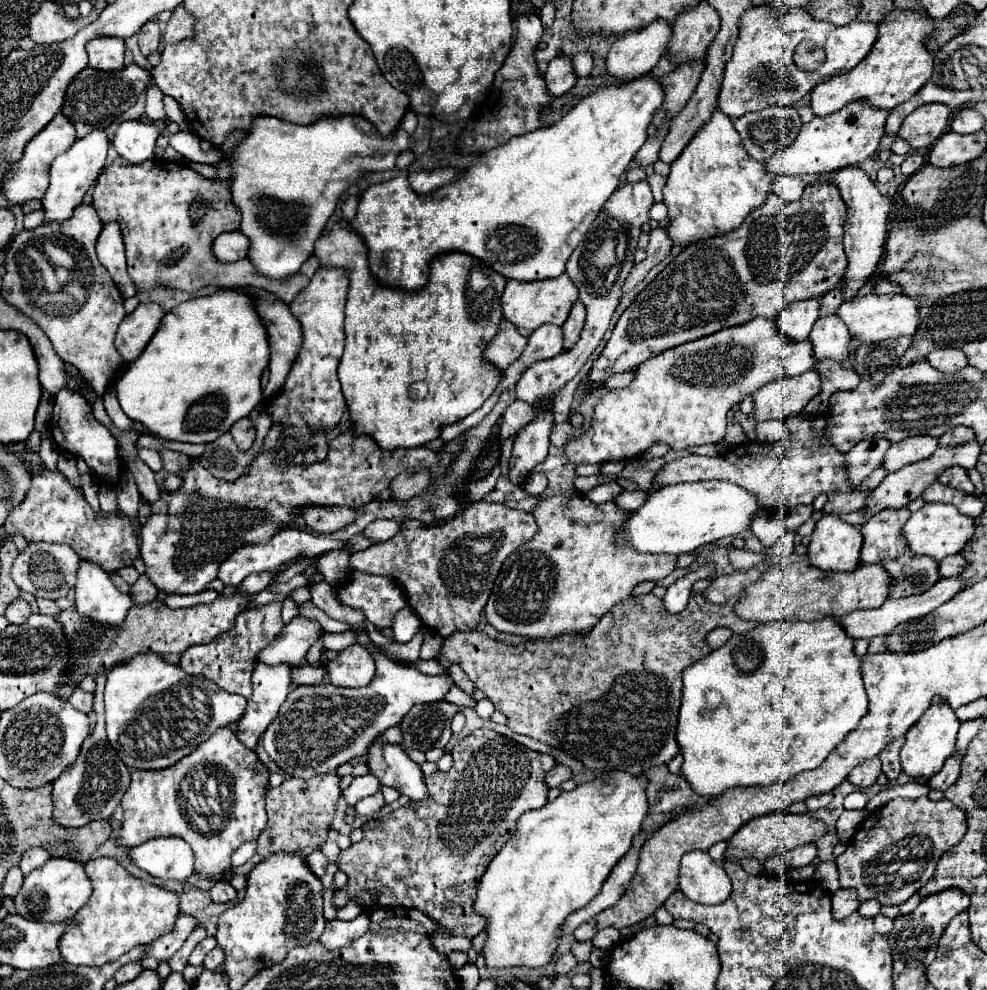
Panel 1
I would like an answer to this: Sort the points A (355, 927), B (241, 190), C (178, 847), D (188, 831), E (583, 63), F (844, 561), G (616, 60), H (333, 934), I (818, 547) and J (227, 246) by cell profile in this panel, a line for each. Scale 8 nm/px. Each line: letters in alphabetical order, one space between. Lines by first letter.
A H
B
C
D
E
F I
G
J

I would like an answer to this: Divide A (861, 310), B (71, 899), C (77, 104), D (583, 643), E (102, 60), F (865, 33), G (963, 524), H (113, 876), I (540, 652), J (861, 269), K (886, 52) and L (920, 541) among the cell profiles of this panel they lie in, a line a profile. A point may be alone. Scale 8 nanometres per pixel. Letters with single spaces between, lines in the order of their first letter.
A
B
C
D I
E
F
G L
H
J
K

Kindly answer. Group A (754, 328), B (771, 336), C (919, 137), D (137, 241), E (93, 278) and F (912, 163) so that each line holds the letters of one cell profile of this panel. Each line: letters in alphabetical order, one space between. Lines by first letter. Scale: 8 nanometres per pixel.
A B
C
D
E
F

